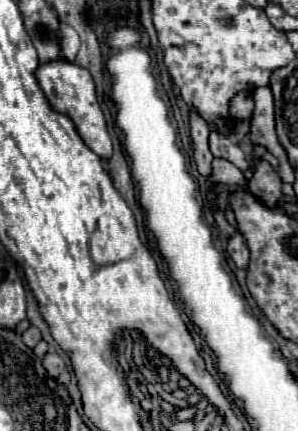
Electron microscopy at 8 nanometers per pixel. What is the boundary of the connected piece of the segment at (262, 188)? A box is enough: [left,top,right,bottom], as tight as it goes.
[249,158,281,208]

